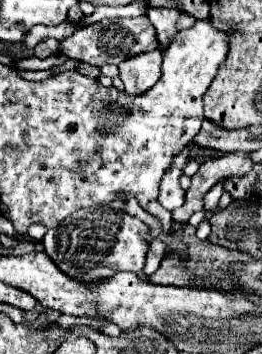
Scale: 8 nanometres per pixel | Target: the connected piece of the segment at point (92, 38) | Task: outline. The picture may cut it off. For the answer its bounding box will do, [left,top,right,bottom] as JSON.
[59,16,159,66]

